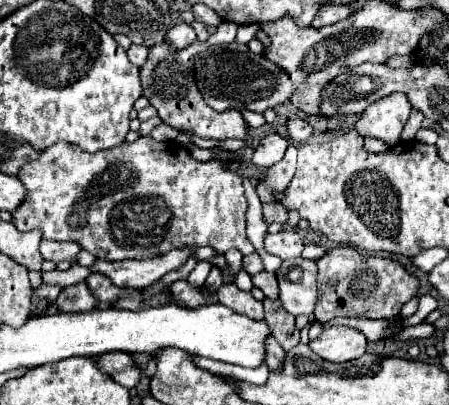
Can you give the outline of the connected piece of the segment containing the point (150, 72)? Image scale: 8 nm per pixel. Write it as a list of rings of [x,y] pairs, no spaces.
[[[167,40],[157,42],[155,46],[149,48],[145,64],[139,68],[139,78],[143,82],[143,96],[149,98],[151,106],[157,110],[159,118],[167,122],[169,126],[181,128],[181,130],[191,130],[197,136],[203,138],[217,138],[217,140],[227,140],[227,138],[239,138],[243,140],[247,134],[247,124],[241,116],[239,110],[223,110],[217,112],[207,102],[203,102],[203,96],[199,94],[199,88],[195,86],[195,80],[187,76],[193,72],[195,58],[203,52],[203,42],[195,40],[191,46],[185,46],[183,50],[175,50]]]

